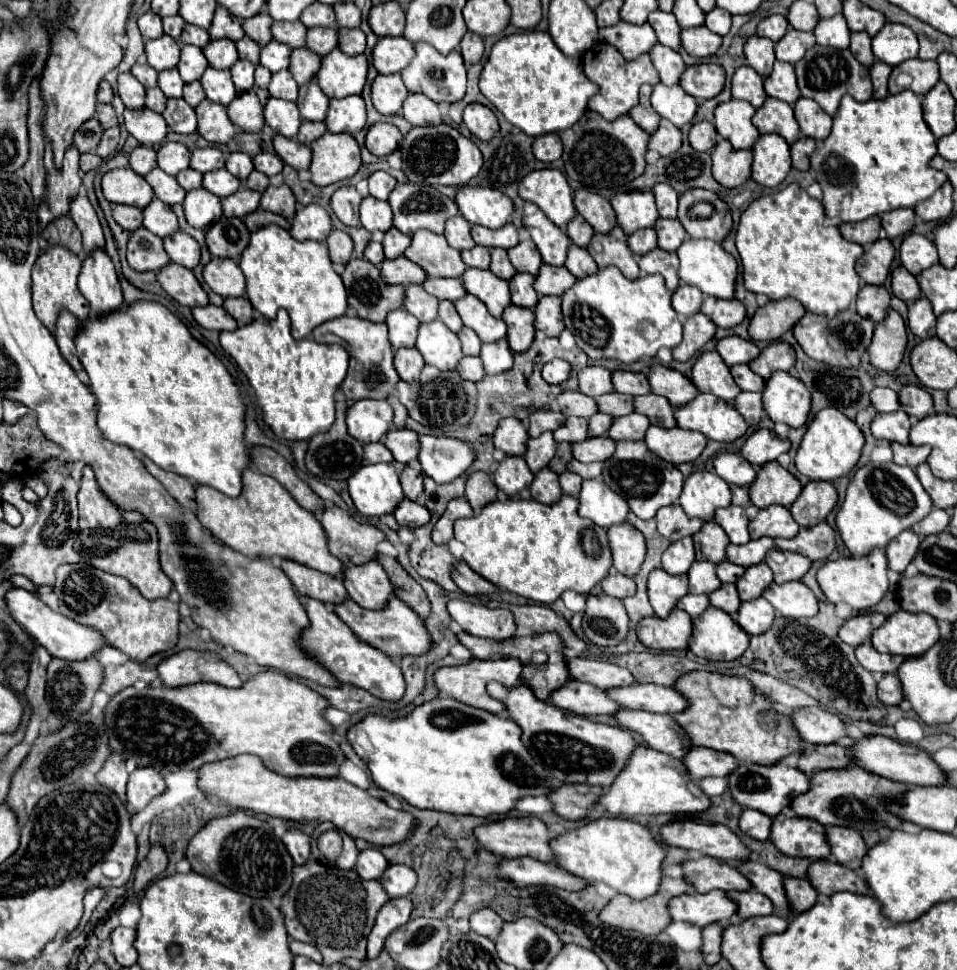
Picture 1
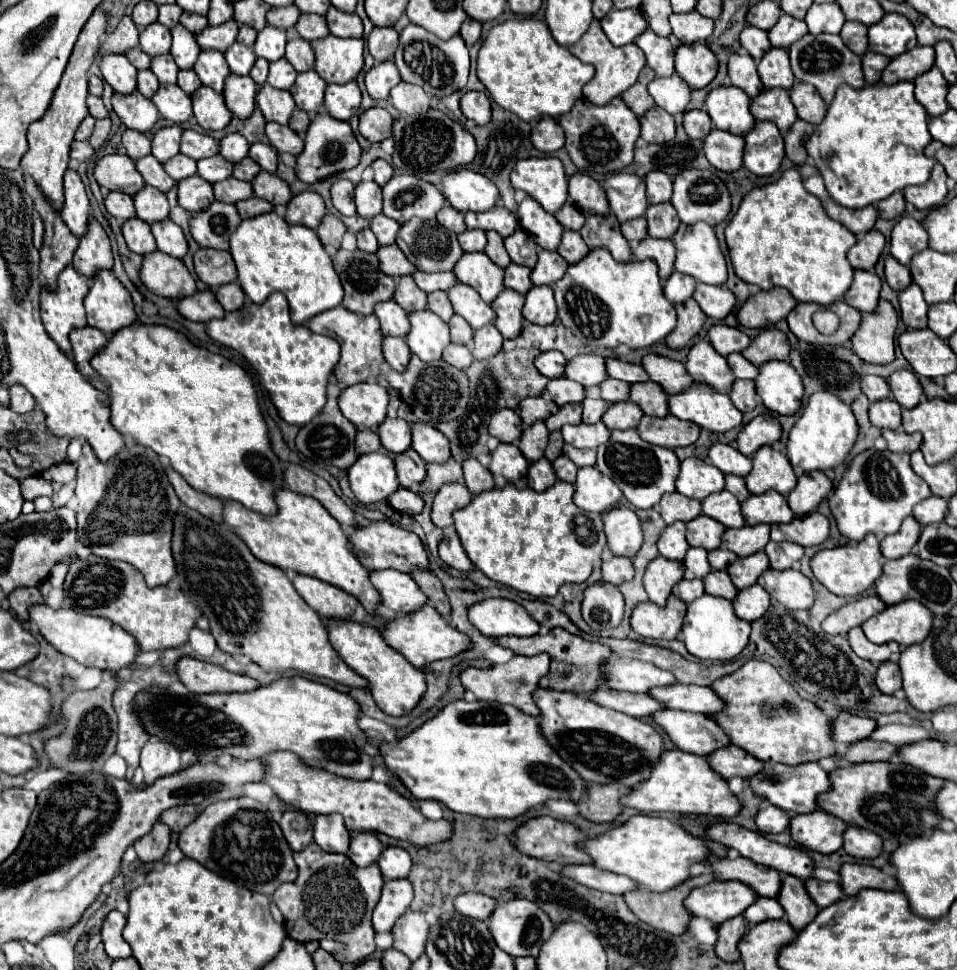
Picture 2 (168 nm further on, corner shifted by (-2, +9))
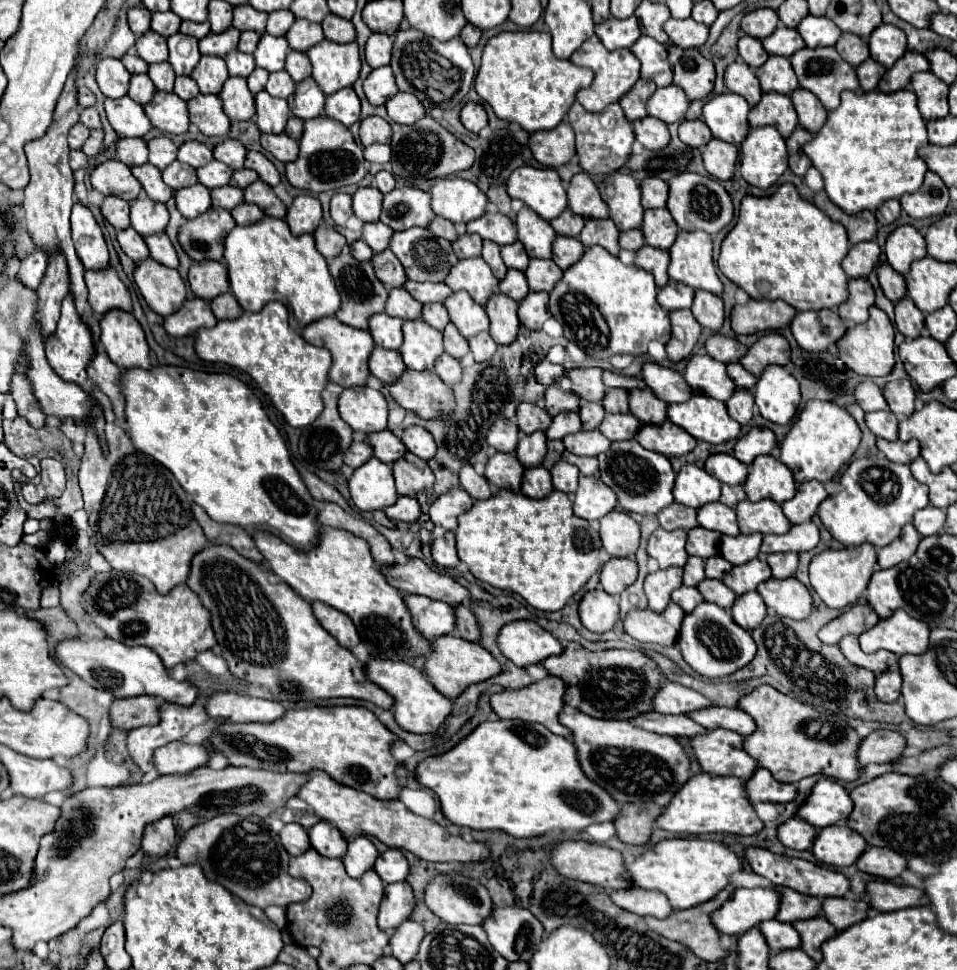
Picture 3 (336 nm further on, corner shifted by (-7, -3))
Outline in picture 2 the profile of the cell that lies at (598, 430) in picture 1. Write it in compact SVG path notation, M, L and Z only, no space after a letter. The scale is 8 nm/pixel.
M585 398L581 402L583 406L583 422L585 424L595 424L601 420L601 416L605 414L605 410L609 408L609 404L603 398Z

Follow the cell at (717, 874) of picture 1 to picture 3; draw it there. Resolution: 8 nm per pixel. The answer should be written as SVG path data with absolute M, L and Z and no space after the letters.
M778 886L776 890L780 894L780 908L776 918L782 922L794 922L804 920L806 916L818 916L822 910L822 900L818 898L810 898L786 886Z

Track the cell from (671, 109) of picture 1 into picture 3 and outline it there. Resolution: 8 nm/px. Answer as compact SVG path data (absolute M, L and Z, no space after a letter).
M676 84L658 88L650 96L650 100L646 104L648 114L654 116L654 118L658 118L658 120L662 120L662 122L666 122L666 124L684 120L688 106L690 106L690 102L688 102L686 94Z

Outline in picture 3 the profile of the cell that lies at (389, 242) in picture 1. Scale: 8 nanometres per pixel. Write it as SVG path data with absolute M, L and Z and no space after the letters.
M372 222L372 224L364 224L362 240L378 254L388 248L392 234L394 234L394 230L390 226L386 226L382 222Z

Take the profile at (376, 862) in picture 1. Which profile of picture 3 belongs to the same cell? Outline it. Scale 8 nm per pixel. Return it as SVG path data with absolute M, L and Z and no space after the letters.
M366 836L352 838L348 844L348 852L344 856L346 872L352 878L360 878L364 872L368 872L374 866L376 858L378 858L378 850Z

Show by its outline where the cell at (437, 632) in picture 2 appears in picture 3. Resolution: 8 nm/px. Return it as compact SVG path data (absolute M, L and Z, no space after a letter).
M454 634L430 638L428 642L430 642L430 654L426 656L424 662L424 676L440 694L444 694L450 700L452 696L458 696L466 686L496 676L500 672L500 664L478 642L468 642Z

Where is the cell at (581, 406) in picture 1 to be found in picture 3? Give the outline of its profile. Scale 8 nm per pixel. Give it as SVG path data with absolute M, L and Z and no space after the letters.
M548 386L546 390L546 410L552 416L558 416L560 412L578 412L580 398L574 392L564 392L558 386Z

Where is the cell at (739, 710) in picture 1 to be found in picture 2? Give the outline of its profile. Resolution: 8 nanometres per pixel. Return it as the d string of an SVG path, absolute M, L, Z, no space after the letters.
M749 660L737 672L717 680L713 690L727 704L727 708L713 718L735 746L757 760L797 766L837 754L831 738L831 718L811 700L803 700L771 664Z

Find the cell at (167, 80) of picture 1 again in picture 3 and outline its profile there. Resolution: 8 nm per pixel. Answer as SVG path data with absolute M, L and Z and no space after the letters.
M162 62L162 64L150 64L148 68L148 76L152 78L154 86L162 92L172 92L174 90L174 70L168 62Z

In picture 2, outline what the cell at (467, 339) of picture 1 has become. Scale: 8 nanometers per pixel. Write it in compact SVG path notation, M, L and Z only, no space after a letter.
M453 314L453 318L449 320L449 330L451 330L451 342L453 344L471 346L471 342L473 342L473 330L471 330L471 326L461 316Z

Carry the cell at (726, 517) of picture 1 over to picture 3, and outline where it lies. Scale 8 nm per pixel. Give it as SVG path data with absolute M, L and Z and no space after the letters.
M712 502L706 504L698 510L698 524L708 528L708 530L716 530L728 536L738 536L738 520L736 520L736 510L722 504L722 502Z

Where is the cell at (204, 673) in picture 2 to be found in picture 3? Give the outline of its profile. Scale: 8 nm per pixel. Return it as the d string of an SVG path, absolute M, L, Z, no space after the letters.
M214 692L206 700L206 712L210 718L224 718L234 722L270 722L278 720L286 710L280 702L244 696L236 692Z

